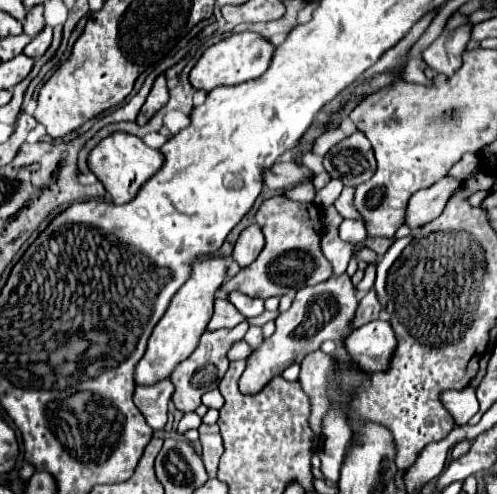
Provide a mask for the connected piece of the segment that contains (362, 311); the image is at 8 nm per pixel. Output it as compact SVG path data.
M370 289L370 291L364 295L364 299L358 303L358 311L356 311L350 327L352 327L352 329L358 329L358 327L362 327L362 325L366 325L366 323L370 323L370 321L374 321L374 319L378 319L380 311L382 311L382 305L380 305L380 301L378 301L378 297L376 297L376 291Z

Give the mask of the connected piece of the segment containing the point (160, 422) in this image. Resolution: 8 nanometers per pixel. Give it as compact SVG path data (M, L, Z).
M162 379L154 385L136 385L134 405L142 411L146 423L152 429L162 429L166 425L166 413L172 393L174 393L174 385L170 379Z

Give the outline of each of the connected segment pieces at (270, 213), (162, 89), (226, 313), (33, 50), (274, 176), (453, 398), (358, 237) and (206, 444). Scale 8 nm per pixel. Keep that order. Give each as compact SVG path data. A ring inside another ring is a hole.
M272 197L268 201L264 201L256 213L256 223L260 225L262 233L266 235L266 247L260 253L260 257L250 265L240 269L240 273L232 279L228 279L222 285L222 293L230 293L230 291L240 291L248 297L282 297L282 295L294 295L298 289L302 287L312 287L328 277L334 275L332 271L332 263L322 255L320 251L320 235L322 235L322 209L314 203L298 203L292 201L288 197Z
M158 75L156 81L154 81L152 91L150 91L146 103L144 103L144 107L140 109L140 115L136 117L136 123L138 123L138 125L146 125L148 119L150 119L156 111L160 111L160 109L166 105L166 101L168 101L166 77L164 77L164 75Z
M218 299L214 303L214 315L210 323L240 323L244 321L244 315L232 307L232 303L226 303L226 299Z
M46 25L46 27L42 29L42 33L26 45L24 55L34 57L34 59L36 59L36 57L42 57L42 55L46 53L46 49L50 47L50 43L52 43L52 27L48 27L48 25Z
M294 161L274 163L272 167L264 169L264 187L268 189L284 189L302 179L306 179L312 171L308 167L300 167Z
M466 387L462 391L444 391L442 403L452 413L452 417L458 419L458 425L466 425L470 417L478 411L478 399L474 387Z
M346 219L342 225L340 225L340 239L344 241L352 241L352 243L360 243L362 241L362 223L360 221L350 221Z
M200 435L200 443L202 443L202 461L208 471L208 477L216 477L218 461L224 453L222 437L220 435Z

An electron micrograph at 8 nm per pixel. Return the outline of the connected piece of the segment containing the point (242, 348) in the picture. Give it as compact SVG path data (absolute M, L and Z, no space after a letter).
M238 341L229 350L227 357L229 361L237 361L241 359L246 359L248 355L252 353L252 347L246 343L246 341Z

